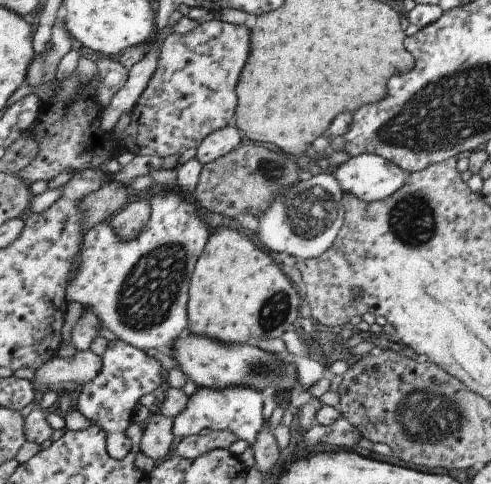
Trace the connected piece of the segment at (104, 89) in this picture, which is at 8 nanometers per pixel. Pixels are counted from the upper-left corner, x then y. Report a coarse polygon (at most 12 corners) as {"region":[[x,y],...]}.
{"region":[[110,58],[101,68],[97,98],[103,108],[129,82],[131,69]]}

